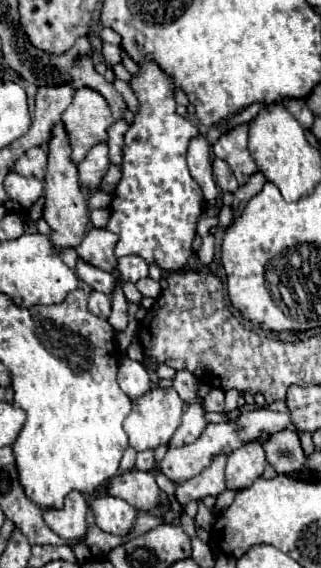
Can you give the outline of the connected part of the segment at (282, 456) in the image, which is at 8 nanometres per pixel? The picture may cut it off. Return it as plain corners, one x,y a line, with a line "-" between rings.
283,430
283,434
271,436
267,442
263,442
267,462
275,466
279,474
291,474
301,476
305,464
305,454
301,450
301,442
297,434
291,434
291,430

